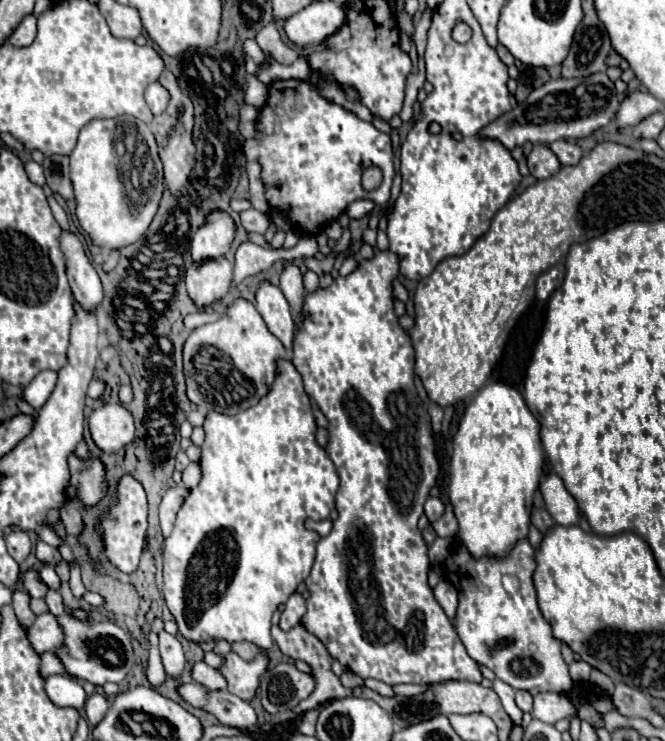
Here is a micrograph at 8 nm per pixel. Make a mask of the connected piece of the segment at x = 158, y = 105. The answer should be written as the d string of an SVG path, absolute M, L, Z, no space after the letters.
M152 82L146 88L146 104L154 114L164 112L164 108L168 106L168 90L160 82Z

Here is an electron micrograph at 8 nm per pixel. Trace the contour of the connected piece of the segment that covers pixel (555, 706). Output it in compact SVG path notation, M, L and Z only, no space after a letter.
M544 692L534 698L534 708L532 708L532 718L538 718L548 724L556 724L562 718L568 718L576 712L576 708L570 704L566 694L556 694L556 692Z

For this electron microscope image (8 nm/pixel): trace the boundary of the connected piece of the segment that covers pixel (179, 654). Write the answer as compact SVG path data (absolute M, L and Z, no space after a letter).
M162 630L160 634L160 654L162 654L162 662L164 662L164 668L170 676L178 676L182 670L184 670L184 664L186 664L186 658L184 658L184 652L182 652L182 646L178 642L176 636L168 634L166 630Z

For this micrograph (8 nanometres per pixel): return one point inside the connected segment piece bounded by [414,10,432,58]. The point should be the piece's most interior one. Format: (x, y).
(422, 27)

